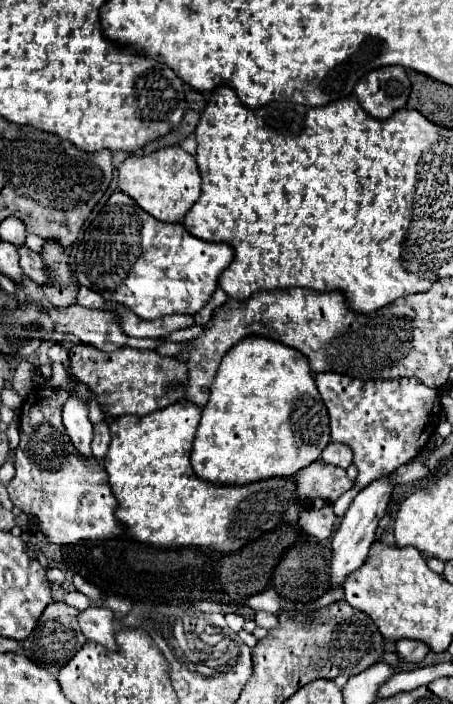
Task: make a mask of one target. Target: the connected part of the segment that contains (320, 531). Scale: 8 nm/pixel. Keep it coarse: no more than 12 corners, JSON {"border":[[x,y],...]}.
{"border":[[333,506],[299,514],[303,532],[329,538],[335,524]]}

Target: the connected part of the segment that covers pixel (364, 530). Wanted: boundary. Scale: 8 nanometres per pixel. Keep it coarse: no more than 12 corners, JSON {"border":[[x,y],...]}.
{"border":[[391,476],[365,486],[333,536],[331,584],[363,566],[393,494]]}

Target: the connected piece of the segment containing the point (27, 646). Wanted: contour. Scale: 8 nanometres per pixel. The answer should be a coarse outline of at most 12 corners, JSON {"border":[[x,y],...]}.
{"border":[[51,602],[21,642],[25,656],[57,674],[85,644],[79,612]]}

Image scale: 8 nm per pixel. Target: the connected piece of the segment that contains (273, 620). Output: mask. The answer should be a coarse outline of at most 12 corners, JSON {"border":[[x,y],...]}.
{"border":[[257,612],[255,624],[261,628],[275,628],[277,616]]}

